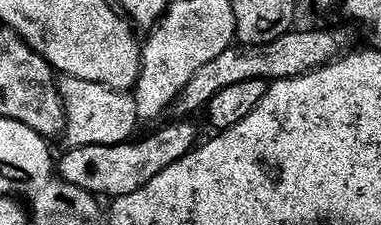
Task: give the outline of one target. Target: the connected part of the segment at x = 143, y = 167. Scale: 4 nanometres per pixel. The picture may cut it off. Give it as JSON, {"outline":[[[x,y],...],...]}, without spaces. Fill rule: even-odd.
{"outline":[[[175,119],[170,122],[172,125],[167,125],[148,137],[140,136],[121,145],[67,149],[64,157],[58,158],[58,176],[62,177],[67,185],[81,187],[81,191],[89,191],[100,199],[133,195],[133,191],[141,191],[141,187],[145,187],[149,179],[157,179],[157,175],[161,175],[165,167],[173,167],[173,163],[185,159],[185,155],[189,155],[191,150],[196,148],[200,137],[199,129],[193,122],[191,119]]]}

